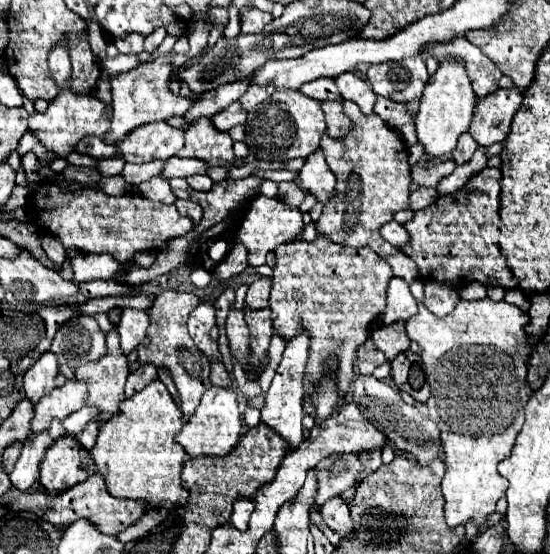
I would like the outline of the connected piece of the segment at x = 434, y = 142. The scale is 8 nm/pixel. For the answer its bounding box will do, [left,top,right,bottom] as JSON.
[415,61,477,157]

